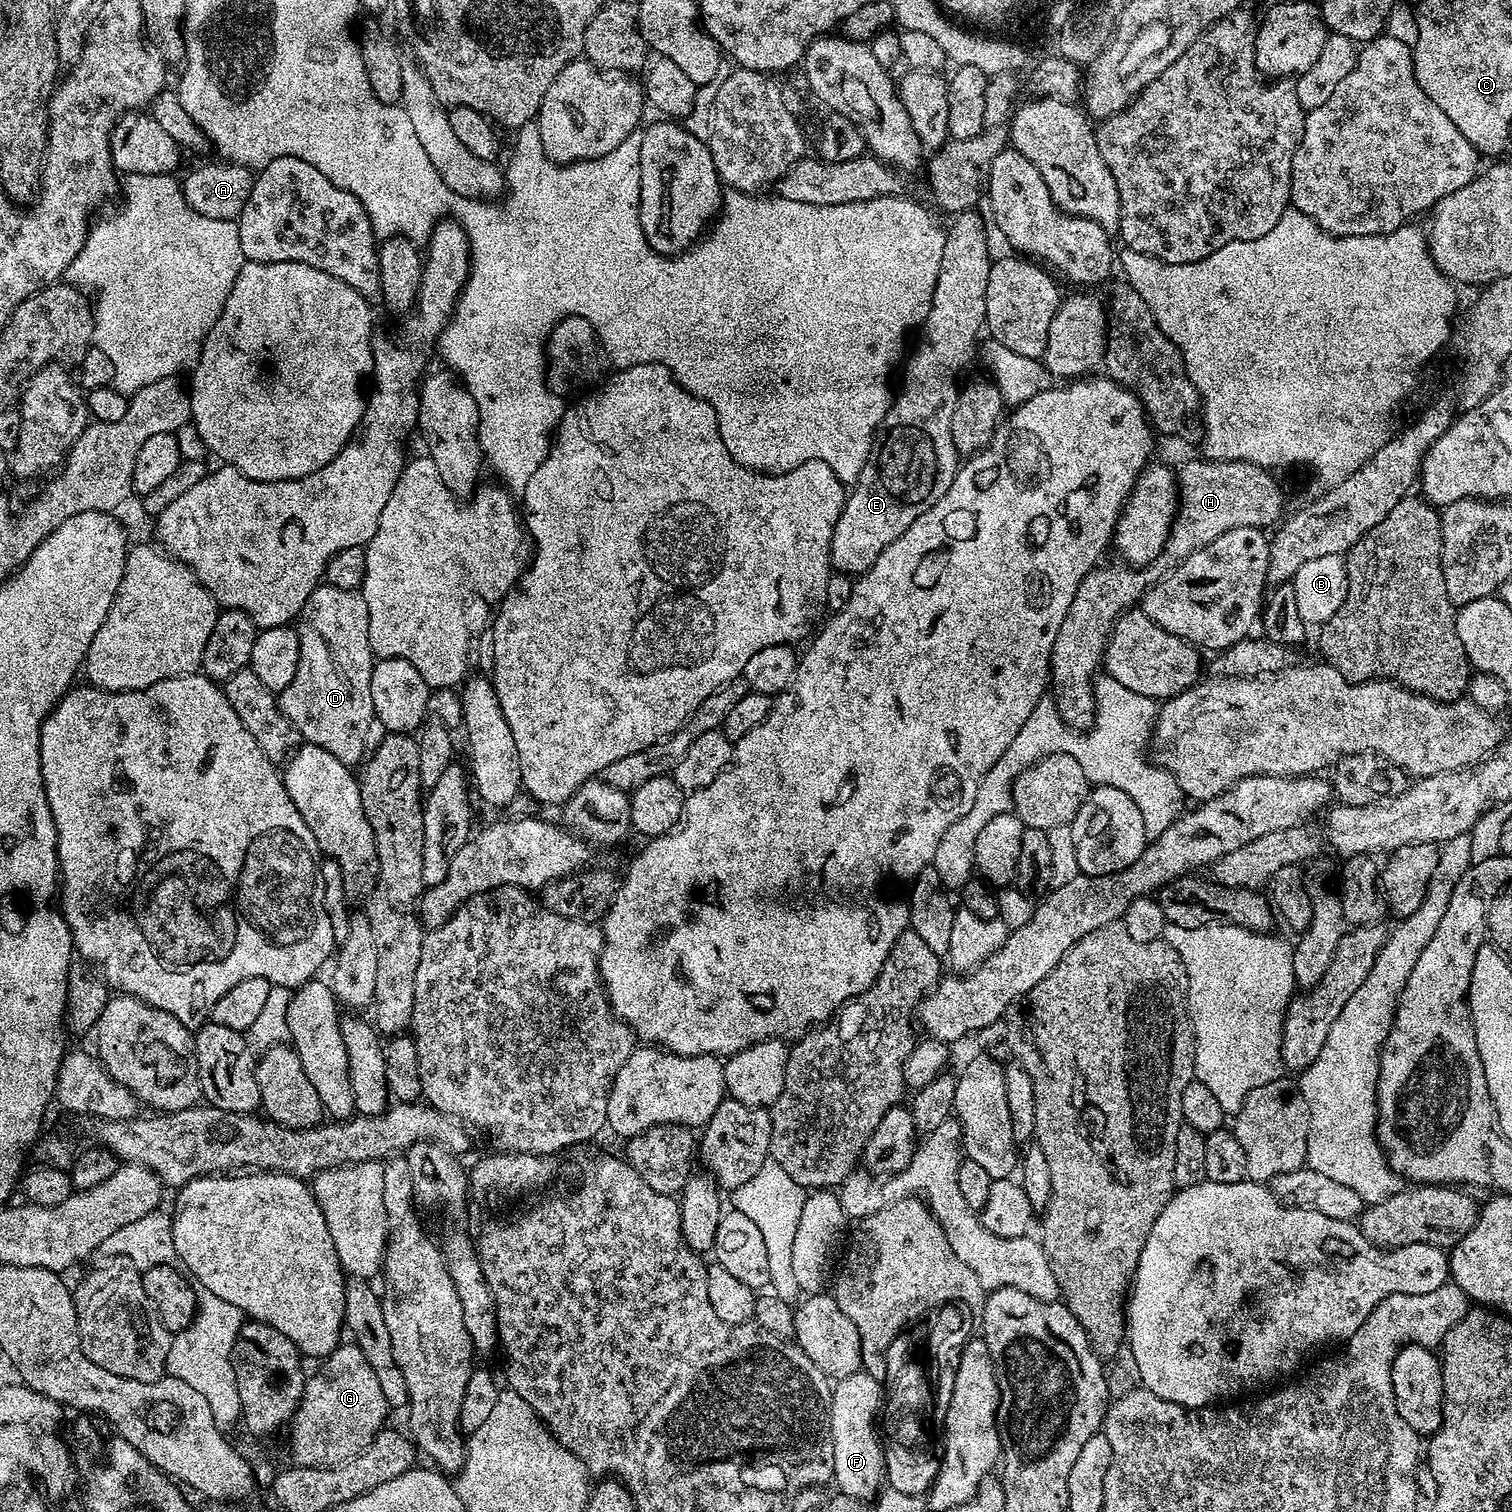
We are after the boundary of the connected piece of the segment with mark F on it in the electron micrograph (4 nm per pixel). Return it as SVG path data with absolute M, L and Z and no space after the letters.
M858 1371L846 1378L835 1381L832 1388L832 1401L828 1407L828 1429L832 1435L832 1449L834 1450L834 1470L832 1480L837 1484L843 1495L855 1500L873 1501L882 1491L886 1480L884 1471L884 1448L878 1428L872 1425L872 1419L877 1419L882 1408L882 1384L866 1371Z

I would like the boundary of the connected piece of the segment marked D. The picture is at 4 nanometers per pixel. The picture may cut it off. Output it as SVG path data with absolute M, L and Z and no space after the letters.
M321 583L310 598L306 598L306 606L294 627L300 643L298 674L294 674L294 682L279 693L280 712L307 743L322 746L322 750L334 754L334 758L344 764L359 765L366 756L364 743L372 724L374 728L370 698L374 657L363 591L338 590L333 584Z

